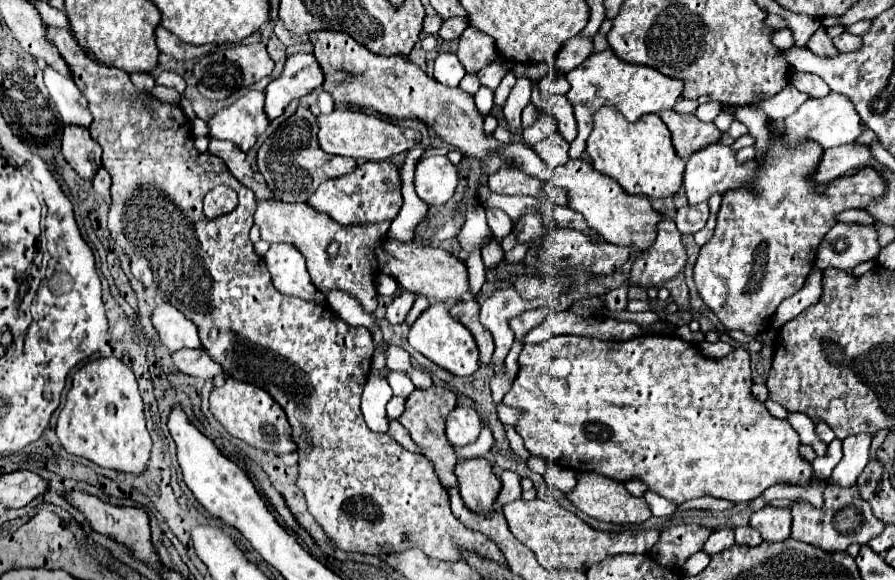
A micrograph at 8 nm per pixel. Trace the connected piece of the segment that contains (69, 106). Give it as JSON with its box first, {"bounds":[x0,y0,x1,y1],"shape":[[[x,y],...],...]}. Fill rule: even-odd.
{"bounds":[44,66,92,128],"shape":[[[46,66],[44,68],[44,84],[46,84],[50,98],[54,100],[64,124],[78,124],[84,128],[88,128],[92,124],[88,102],[78,92],[78,86],[74,84],[72,78],[60,76],[60,72]]]}

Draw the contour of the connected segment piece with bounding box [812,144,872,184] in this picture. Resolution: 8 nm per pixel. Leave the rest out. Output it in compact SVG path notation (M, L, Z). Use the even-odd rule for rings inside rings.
M846 144L846 146L840 146L840 148L828 148L822 154L820 164L818 164L816 172L812 174L812 178L818 184L824 184L824 182L834 180L836 176L848 172L850 168L858 168L860 164L866 164L870 158L872 158L870 146Z

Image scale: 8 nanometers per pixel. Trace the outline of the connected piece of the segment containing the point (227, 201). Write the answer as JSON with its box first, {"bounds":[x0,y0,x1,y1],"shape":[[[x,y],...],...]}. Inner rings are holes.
{"bounds":[204,186,238,220],"shape":[[[216,186],[204,198],[204,214],[208,220],[212,220],[212,218],[218,218],[222,214],[232,212],[236,204],[238,204],[238,196],[232,188]]]}

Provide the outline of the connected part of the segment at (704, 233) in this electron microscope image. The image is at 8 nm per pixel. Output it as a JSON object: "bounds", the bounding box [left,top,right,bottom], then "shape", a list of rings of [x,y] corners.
{"bounds":[694,216,716,246],"shape":[[[710,216],[708,218],[708,224],[700,230],[700,232],[696,232],[694,234],[694,240],[696,240],[696,244],[700,244],[700,246],[704,246],[710,238],[712,238],[712,234],[714,234],[714,228],[716,228],[716,216]]]}

